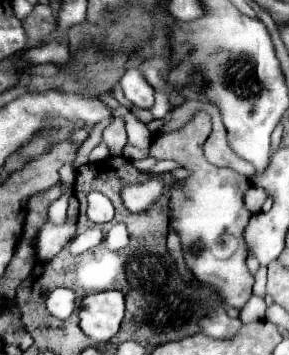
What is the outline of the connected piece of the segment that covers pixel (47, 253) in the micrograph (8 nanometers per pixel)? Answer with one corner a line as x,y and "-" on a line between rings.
71,196
68,203
65,221
55,225
48,220
38,234
37,256
41,262
53,260
77,232
79,202
75,196

